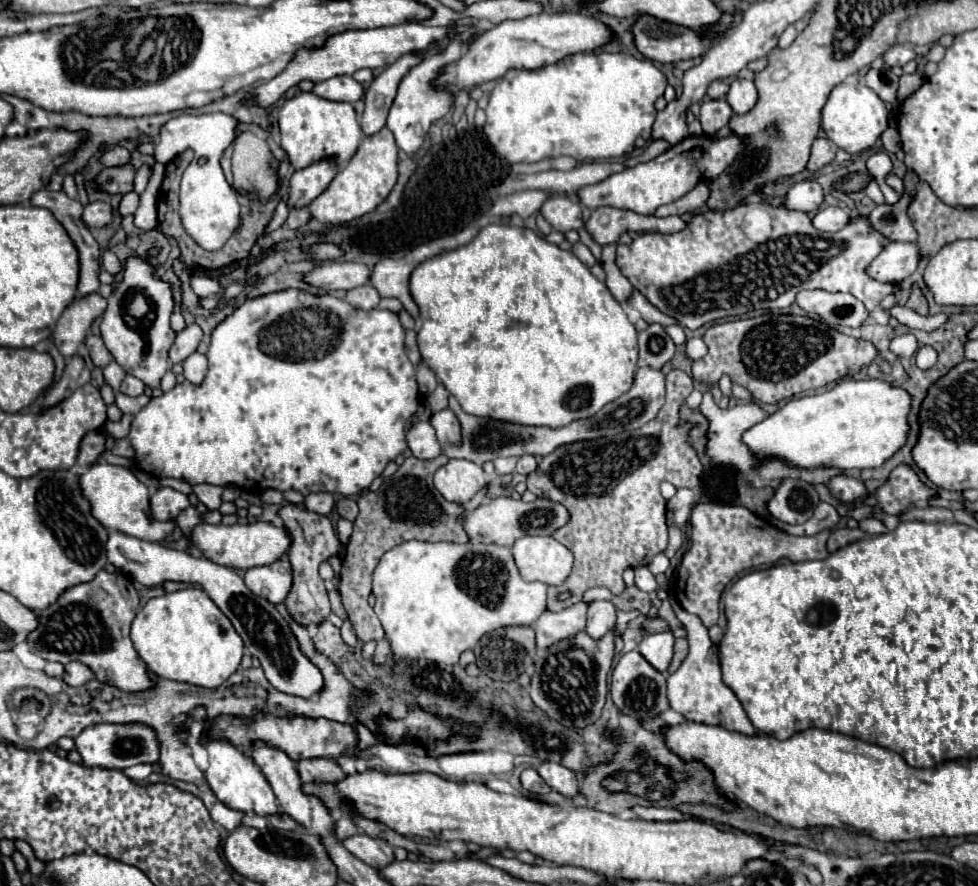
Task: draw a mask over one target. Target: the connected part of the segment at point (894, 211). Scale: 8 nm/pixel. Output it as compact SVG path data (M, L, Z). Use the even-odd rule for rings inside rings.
M903 193L903 199L897 205L879 205L869 213L871 227L887 237L889 241L903 241L903 243L915 243L917 233L911 225L911 219L907 217L907 207L911 203L911 197Z

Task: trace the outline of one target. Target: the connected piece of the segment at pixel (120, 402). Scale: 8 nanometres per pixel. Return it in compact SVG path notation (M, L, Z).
M117 393L117 407L123 411L123 413L139 413L139 409L143 409L147 405L149 397L147 395L139 395L139 397L127 397L123 393Z

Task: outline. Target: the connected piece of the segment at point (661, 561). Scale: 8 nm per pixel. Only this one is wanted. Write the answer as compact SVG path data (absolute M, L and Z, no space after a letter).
M660 553L654 557L654 559L647 565L649 569L651 569L651 573L653 575L657 575L657 573L663 573L665 569L668 569L670 566L670 560L666 557L664 553Z

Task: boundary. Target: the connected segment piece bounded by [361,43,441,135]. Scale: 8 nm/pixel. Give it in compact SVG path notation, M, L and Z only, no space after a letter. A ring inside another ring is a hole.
M433 43L425 53L405 53L371 81L363 97L365 113L361 117L361 129L365 135L373 135L385 127L387 113L397 95L397 85L407 75L407 71L427 55L437 55L437 53L441 53L441 47L437 43Z

